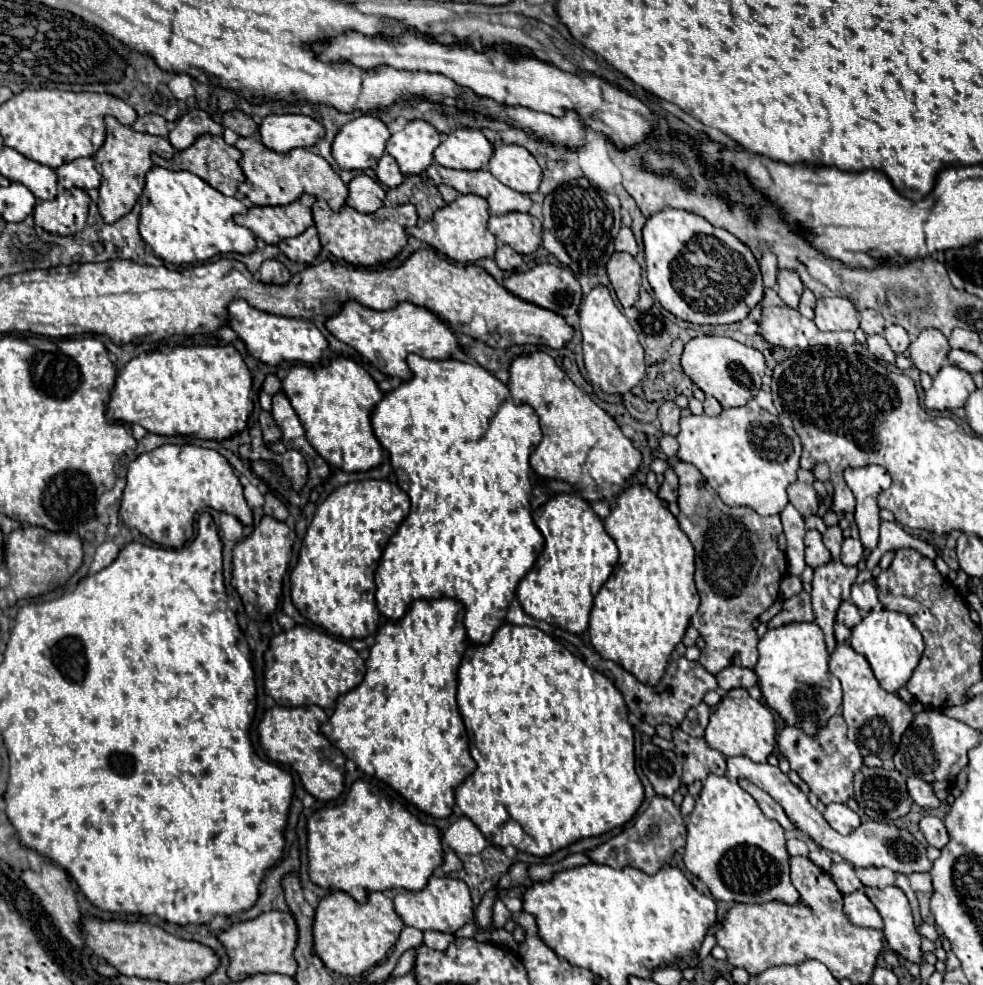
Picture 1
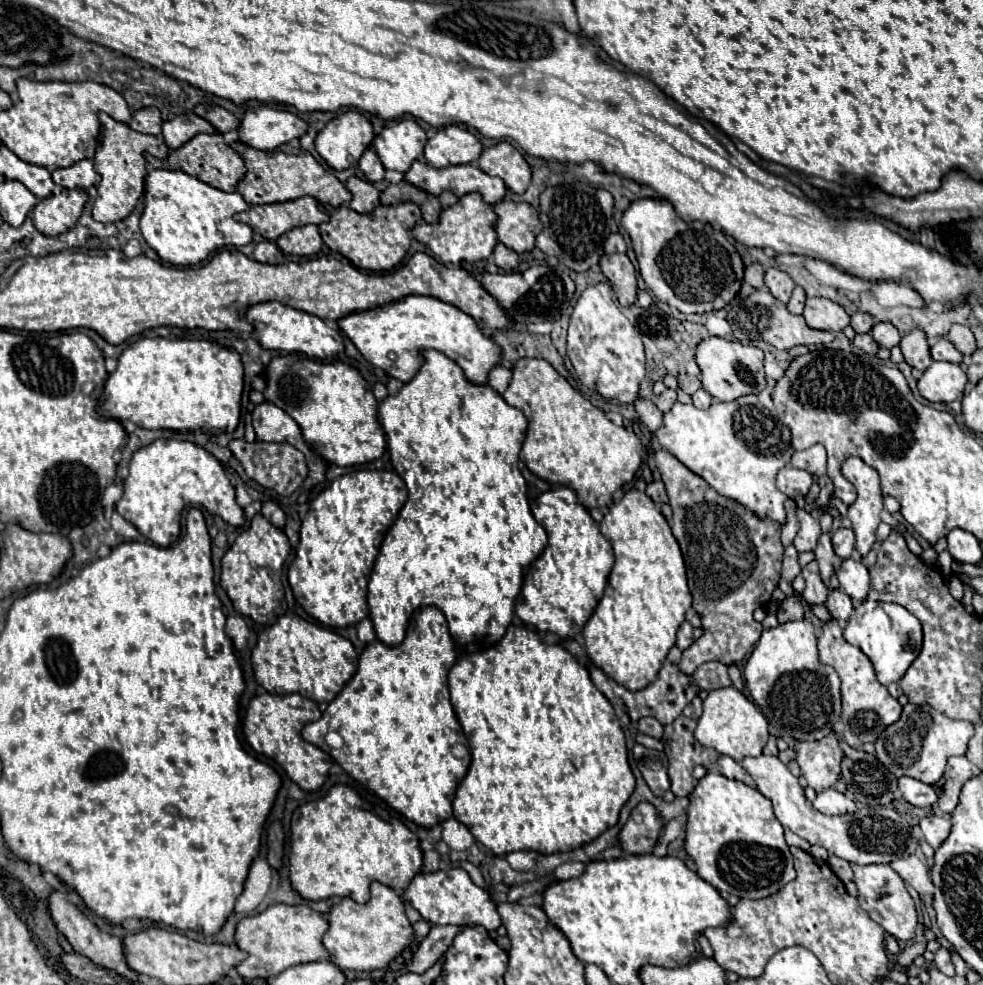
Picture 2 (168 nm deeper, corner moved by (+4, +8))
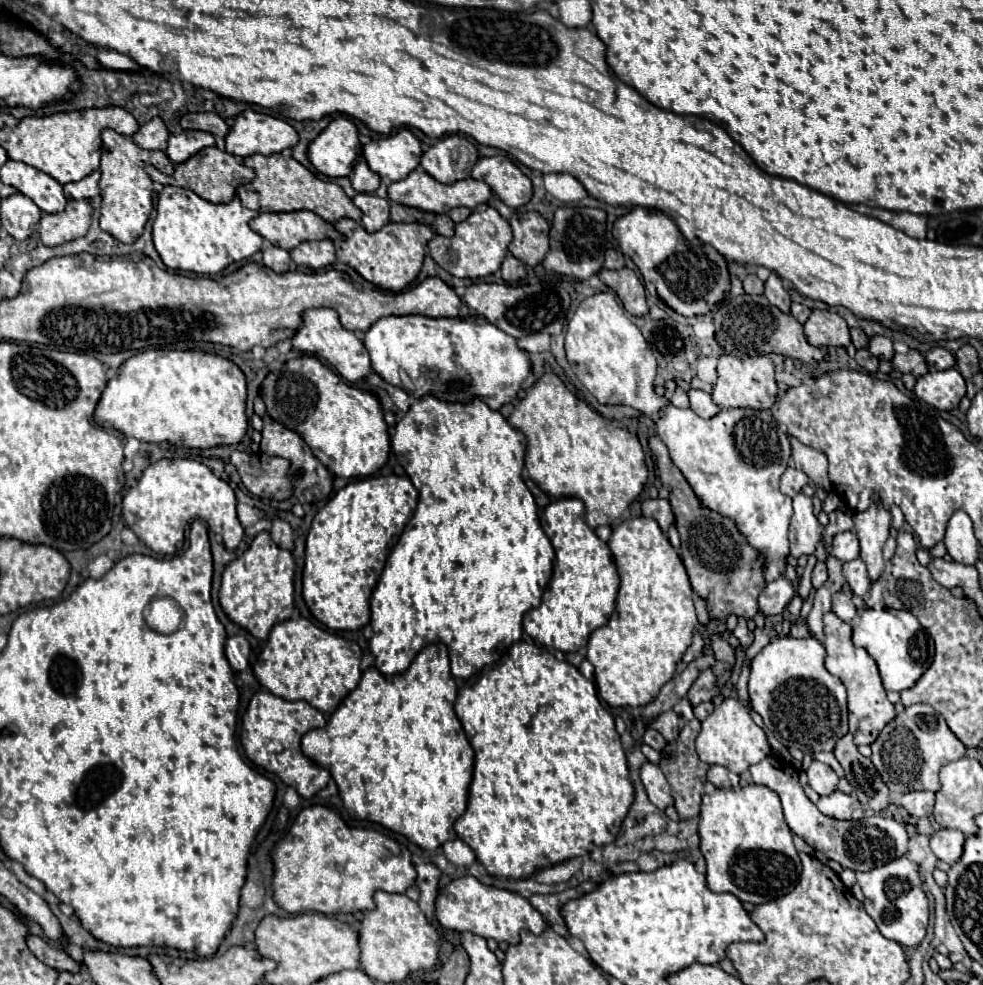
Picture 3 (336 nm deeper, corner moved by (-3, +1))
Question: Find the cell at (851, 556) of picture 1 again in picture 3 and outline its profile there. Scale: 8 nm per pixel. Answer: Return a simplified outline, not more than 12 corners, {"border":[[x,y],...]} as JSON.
{"border":[[845,531],[833,537],[831,555],[839,561],[859,557],[859,539]]}

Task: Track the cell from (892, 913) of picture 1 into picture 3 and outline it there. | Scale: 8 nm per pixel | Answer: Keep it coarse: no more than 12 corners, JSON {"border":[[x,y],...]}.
{"border":[[915,863],[861,873],[865,909],[901,945],[923,941],[929,903]]}

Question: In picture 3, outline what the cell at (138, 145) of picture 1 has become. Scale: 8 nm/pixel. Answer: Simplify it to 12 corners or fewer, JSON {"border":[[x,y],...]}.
{"border":[[105,129],[103,231],[133,243],[153,209],[145,165],[173,173],[165,151]]}

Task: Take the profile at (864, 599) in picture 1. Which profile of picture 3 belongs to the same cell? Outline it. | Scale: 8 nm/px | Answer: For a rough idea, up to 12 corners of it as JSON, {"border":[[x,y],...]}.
{"border":[[861,559],[843,565],[843,577],[857,597],[871,589]]}

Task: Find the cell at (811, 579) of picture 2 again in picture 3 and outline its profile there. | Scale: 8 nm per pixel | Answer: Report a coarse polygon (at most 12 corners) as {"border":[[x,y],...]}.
{"border":[[819,561],[813,569],[813,589],[827,581],[827,567]]}

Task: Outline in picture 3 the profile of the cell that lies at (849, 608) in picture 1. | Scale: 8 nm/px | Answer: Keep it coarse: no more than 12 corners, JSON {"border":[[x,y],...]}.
{"border":[[833,595],[833,613],[851,623],[857,615],[851,597]]}

